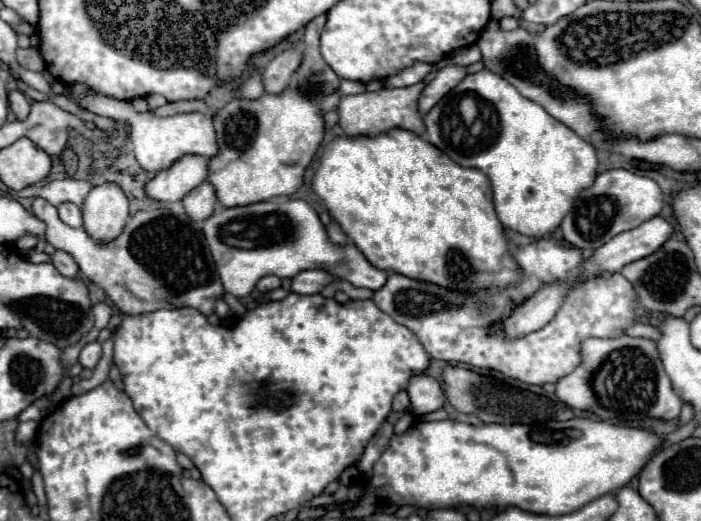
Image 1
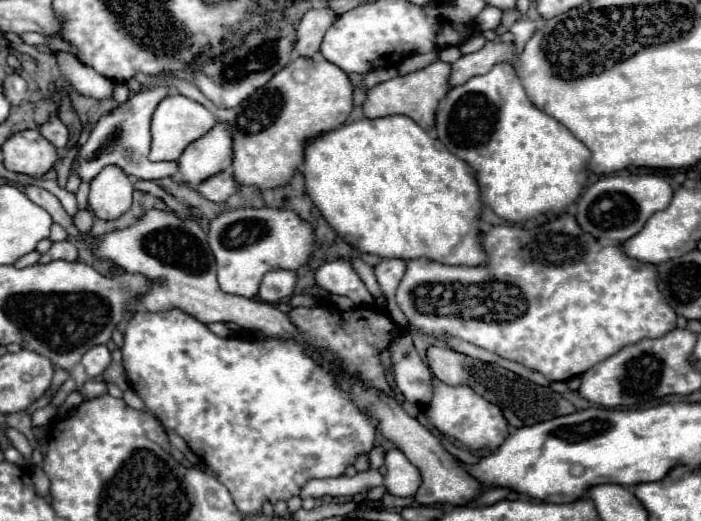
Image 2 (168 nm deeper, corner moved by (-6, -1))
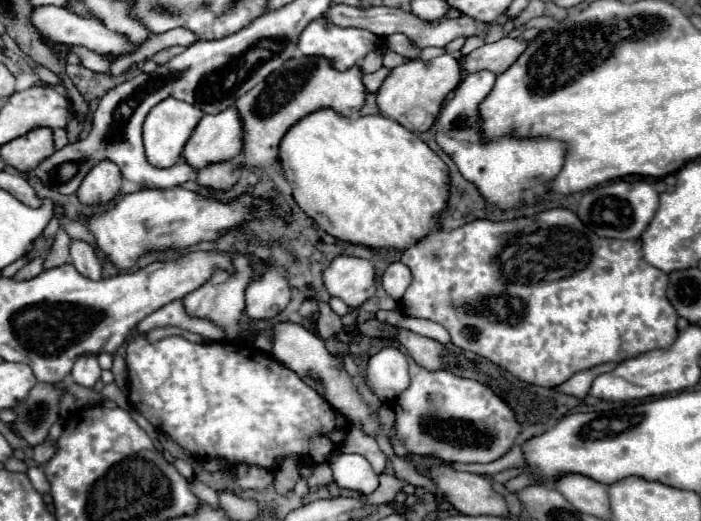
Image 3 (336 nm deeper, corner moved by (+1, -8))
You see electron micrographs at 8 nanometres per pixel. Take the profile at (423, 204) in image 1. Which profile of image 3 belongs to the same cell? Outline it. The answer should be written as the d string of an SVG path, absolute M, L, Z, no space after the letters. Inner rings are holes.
M320 108L308 116L304 116L302 120L298 120L282 138L280 142L280 168L286 176L286 180L292 186L292 196L296 200L296 204L318 222L318 226L322 230L326 230L328 234L352 242L352 244L364 244L370 248L408 248L410 244L418 242L420 238L424 238L428 232L436 230L438 224L438 216L446 212L446 200L448 200L448 168L442 162L442 158L428 148L426 142L422 142L416 134L412 134L410 130L406 130L402 124L398 124L392 118L386 118L382 114L374 114L374 116L356 116L356 118L348 118L348 116L340 116L338 112L334 112L332 108Z

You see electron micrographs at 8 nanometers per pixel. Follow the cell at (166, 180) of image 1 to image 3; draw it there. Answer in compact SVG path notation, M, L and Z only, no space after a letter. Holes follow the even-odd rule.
M232 104L218 114L206 114L198 122L194 134L184 146L186 162L200 170L216 160L232 160L244 148L244 122L238 108Z

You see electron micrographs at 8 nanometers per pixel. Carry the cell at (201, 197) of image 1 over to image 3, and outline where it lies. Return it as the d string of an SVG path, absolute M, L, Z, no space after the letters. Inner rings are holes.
M216 162L198 170L198 184L204 188L228 190L236 184L238 176L240 176L240 166L232 162ZM232 172L234 172L234 180L232 180Z

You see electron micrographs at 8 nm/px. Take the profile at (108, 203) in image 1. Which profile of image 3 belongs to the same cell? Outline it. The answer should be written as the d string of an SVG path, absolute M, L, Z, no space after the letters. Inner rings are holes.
M102 160L86 174L76 194L80 202L88 206L108 204L120 194L120 186L122 186L120 168L110 160Z

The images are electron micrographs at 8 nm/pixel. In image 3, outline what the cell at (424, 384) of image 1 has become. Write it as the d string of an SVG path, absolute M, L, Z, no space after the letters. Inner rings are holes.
M382 348L374 356L370 356L368 372L366 372L368 384L374 390L374 394L382 400L394 400L404 388L408 388L408 360L406 354L398 348Z

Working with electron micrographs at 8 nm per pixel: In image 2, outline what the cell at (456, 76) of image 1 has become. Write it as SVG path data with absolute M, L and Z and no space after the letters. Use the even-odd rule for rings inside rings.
M487 41L479 51L471 55L463 55L457 63L451 65L451 77L449 77L449 87L459 87L467 83L471 77L485 75L495 63L511 61L513 47L511 43L499 43L499 41Z

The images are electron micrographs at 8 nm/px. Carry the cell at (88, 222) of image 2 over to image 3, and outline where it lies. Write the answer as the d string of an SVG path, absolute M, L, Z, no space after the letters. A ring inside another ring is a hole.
M74 240L70 244L70 262L76 266L76 270L82 276L86 276L90 280L102 278L102 262L96 258L96 254L88 242Z

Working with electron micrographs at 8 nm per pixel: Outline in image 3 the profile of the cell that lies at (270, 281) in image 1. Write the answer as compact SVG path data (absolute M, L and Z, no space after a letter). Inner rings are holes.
M270 266L260 280L254 280L246 288L246 310L250 320L270 320L278 316L290 302L290 288L286 272L278 266Z

